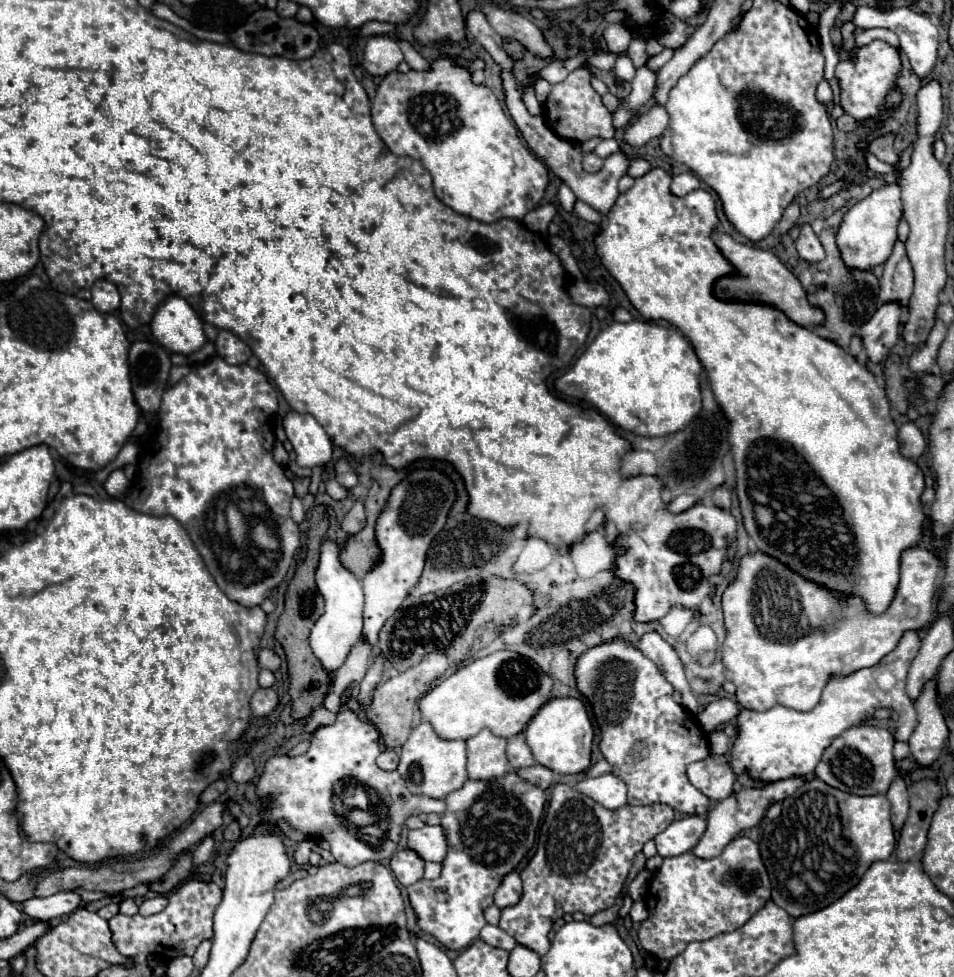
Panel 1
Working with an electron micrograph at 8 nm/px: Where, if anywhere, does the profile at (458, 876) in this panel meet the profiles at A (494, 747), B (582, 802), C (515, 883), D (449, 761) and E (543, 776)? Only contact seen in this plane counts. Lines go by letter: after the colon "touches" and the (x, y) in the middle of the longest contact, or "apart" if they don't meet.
A: touches (490, 780)
B: touches (540, 824)
C: touches (500, 884)
D: touches (457, 788)
E: touches (529, 782)

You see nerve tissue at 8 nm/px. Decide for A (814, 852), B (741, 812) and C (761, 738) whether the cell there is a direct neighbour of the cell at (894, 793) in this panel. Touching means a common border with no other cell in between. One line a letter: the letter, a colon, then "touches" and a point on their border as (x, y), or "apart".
A: touches (890, 814)
B: apart
C: apart

